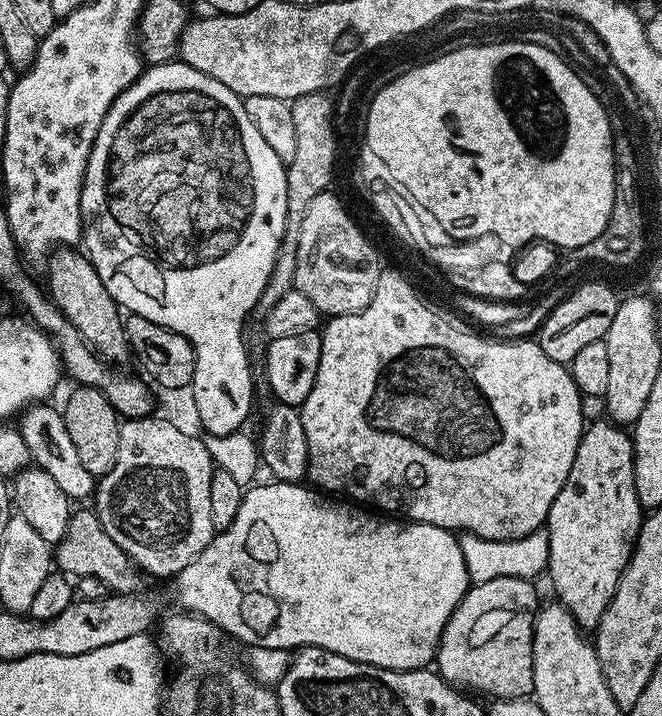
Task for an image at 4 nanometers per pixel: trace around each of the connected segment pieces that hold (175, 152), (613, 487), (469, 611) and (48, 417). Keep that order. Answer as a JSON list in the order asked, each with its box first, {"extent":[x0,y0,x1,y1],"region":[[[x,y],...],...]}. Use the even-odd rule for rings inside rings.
[{"extent":[80,62,287,372],"region":[[[183,62],[145,67],[138,79],[118,94],[106,118],[102,118],[98,138],[94,138],[80,195],[80,209],[84,215],[83,251],[92,261],[94,270],[98,270],[102,286],[110,290],[110,298],[114,298],[125,313],[150,318],[150,322],[174,330],[192,341],[196,355],[194,372],[222,372],[222,366],[244,366],[250,359],[248,348],[244,345],[244,323],[252,311],[257,311],[262,290],[266,290],[266,282],[270,282],[274,258],[278,258],[278,246],[286,230],[287,177],[287,167],[282,166],[282,161],[266,148],[266,138],[262,138],[262,134],[258,134],[250,124],[250,114],[246,114],[243,99],[227,91],[222,82]]]},{"extent":[546,418,642,630],"region":[[[601,418],[597,424],[589,423],[578,442],[578,454],[574,454],[574,466],[570,466],[570,478],[566,486],[558,490],[550,514],[546,531],[548,533],[548,567],[546,576],[552,579],[555,599],[567,608],[582,630],[594,630],[614,598],[614,590],[622,578],[632,556],[632,546],[640,532],[642,509],[634,486],[634,458],[632,457],[632,437],[621,425]]]},{"extent":[434,578,538,700],"region":[[[490,578],[490,582],[482,582],[481,584],[472,584],[468,593],[458,602],[458,606],[454,610],[454,614],[450,614],[450,618],[446,622],[446,626],[442,630],[442,638],[440,644],[436,648],[436,659],[434,661],[435,671],[440,673],[440,677],[447,684],[461,690],[467,689],[469,693],[477,694],[481,692],[487,698],[495,698],[498,700],[522,700],[533,695],[532,687],[534,686],[534,626],[536,625],[536,614],[538,611],[538,603],[536,604],[536,588],[532,580],[523,580],[522,578]]]},{"extent":[18,402,98,502],"region":[[[37,402],[28,405],[18,416],[18,427],[22,434],[22,442],[26,442],[26,450],[30,450],[32,464],[41,468],[54,482],[58,482],[62,494],[68,496],[69,501],[84,502],[93,495],[98,483],[97,477],[82,466],[82,461],[78,458],[78,449],[70,439],[69,432],[66,431],[64,413],[59,407],[56,408],[52,402]],[[20,420],[20,421],[19,421]],[[80,500],[80,501],[76,501]]]}]

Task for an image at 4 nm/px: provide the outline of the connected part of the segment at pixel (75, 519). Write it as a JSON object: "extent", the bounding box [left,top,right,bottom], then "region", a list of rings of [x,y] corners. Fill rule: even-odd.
{"extent":[54,506,142,594],"region":[[[80,506],[75,509],[66,526],[66,534],[54,548],[54,564],[59,571],[72,578],[85,576],[98,578],[108,587],[112,594],[136,594],[141,591],[142,573],[136,563],[102,530],[102,522],[98,522],[95,511],[91,507]]]}

